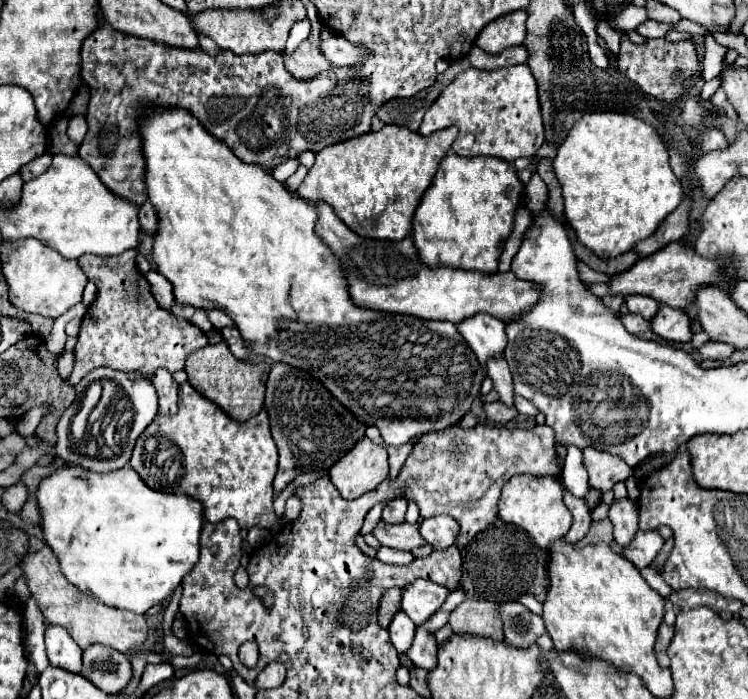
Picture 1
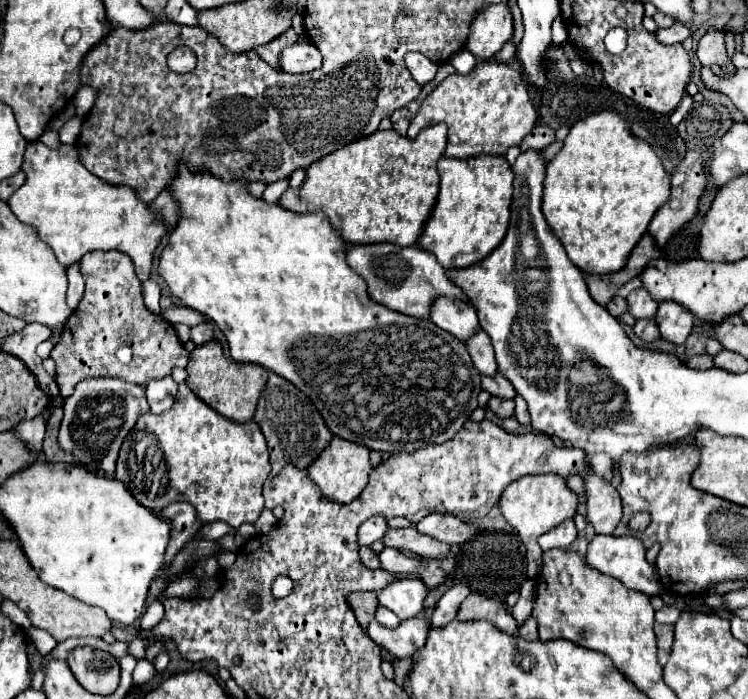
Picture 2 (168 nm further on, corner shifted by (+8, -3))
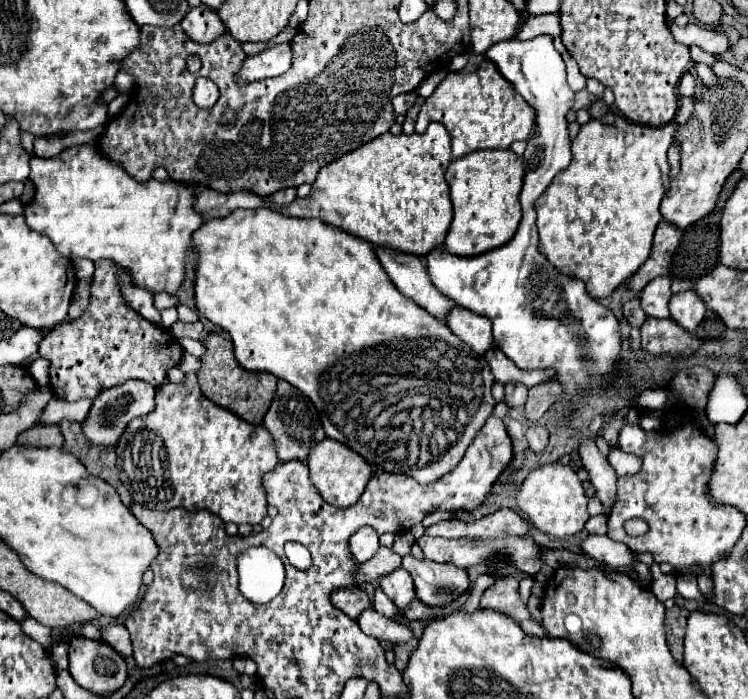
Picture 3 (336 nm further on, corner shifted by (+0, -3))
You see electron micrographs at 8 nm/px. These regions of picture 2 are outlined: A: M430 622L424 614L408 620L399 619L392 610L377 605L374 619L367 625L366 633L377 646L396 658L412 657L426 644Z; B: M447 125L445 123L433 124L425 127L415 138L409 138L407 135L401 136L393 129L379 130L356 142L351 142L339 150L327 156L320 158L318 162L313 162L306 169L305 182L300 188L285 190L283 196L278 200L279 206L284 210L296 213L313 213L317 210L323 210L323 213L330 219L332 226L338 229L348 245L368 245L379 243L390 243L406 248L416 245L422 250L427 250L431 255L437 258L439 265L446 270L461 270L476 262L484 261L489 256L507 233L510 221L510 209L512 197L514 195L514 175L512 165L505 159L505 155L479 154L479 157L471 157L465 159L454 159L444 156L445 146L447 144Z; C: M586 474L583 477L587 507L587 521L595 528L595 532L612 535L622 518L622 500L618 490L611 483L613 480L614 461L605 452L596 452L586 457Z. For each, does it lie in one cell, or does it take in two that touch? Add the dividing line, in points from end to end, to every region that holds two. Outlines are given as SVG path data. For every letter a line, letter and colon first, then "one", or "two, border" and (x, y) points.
A: two, border (374, 619), (388, 628), (394, 628), (401, 621)
B: two, border (443, 154), (436, 164), (439, 177), (438, 194), (416, 244)
C: two, border (589, 457), (588, 460), (592, 469), (610, 482)

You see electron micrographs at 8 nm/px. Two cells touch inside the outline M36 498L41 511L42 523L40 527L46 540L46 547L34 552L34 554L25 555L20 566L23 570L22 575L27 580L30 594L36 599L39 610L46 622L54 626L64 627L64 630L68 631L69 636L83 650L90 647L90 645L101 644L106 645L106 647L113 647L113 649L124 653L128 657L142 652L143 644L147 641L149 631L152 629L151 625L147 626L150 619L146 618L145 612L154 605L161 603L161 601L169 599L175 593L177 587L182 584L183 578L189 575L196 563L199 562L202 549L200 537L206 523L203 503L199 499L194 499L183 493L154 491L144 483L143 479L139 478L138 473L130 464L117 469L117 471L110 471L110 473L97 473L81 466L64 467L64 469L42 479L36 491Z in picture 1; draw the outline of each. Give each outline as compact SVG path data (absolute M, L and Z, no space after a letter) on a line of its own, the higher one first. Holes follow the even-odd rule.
M130 464L117 469L117 471L110 471L110 473L97 473L84 469L81 466L64 467L64 469L56 471L52 475L42 479L36 491L36 498L41 511L42 523L40 527L46 540L46 546L50 547L53 553L55 553L56 558L59 559L60 570L65 574L68 582L76 585L83 593L96 597L101 603L110 607L144 615L154 605L165 601L165 599L169 599L175 593L177 587L182 584L183 578L189 575L196 563L199 562L202 549L200 537L206 523L203 503L199 499L194 499L183 493L154 491L154 489L151 489L151 487L144 483L143 479L139 478L138 473L136 473Z
M46 546L34 554L25 555L20 566L22 566L22 575L27 580L30 594L36 599L46 622L64 627L81 649L101 644L113 647L128 657L143 651L143 644L147 641L149 631L152 629L151 625L147 626L150 619L146 618L146 615L110 607L101 603L96 597L83 593L76 585L68 582L67 577L60 570L59 559L50 547Z

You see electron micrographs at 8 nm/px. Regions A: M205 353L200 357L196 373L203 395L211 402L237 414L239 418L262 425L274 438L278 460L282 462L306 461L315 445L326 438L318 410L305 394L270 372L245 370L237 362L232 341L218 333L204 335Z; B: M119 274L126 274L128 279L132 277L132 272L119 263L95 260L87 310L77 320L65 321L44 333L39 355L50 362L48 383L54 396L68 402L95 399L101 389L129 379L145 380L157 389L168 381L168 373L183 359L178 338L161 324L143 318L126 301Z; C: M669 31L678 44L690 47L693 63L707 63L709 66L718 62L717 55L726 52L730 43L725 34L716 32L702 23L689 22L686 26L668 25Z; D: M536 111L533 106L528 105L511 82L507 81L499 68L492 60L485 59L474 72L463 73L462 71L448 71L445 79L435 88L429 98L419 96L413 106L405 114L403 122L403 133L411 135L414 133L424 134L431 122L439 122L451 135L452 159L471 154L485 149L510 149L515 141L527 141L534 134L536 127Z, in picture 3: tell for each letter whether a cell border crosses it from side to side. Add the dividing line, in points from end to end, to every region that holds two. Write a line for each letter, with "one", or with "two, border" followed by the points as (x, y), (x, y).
A: two, border (278, 379), (273, 396), (262, 418), (262, 424)
B: one
C: two, border (690, 47), (695, 45), (716, 56)
D: two, border (426, 99), (416, 115), (415, 132)

